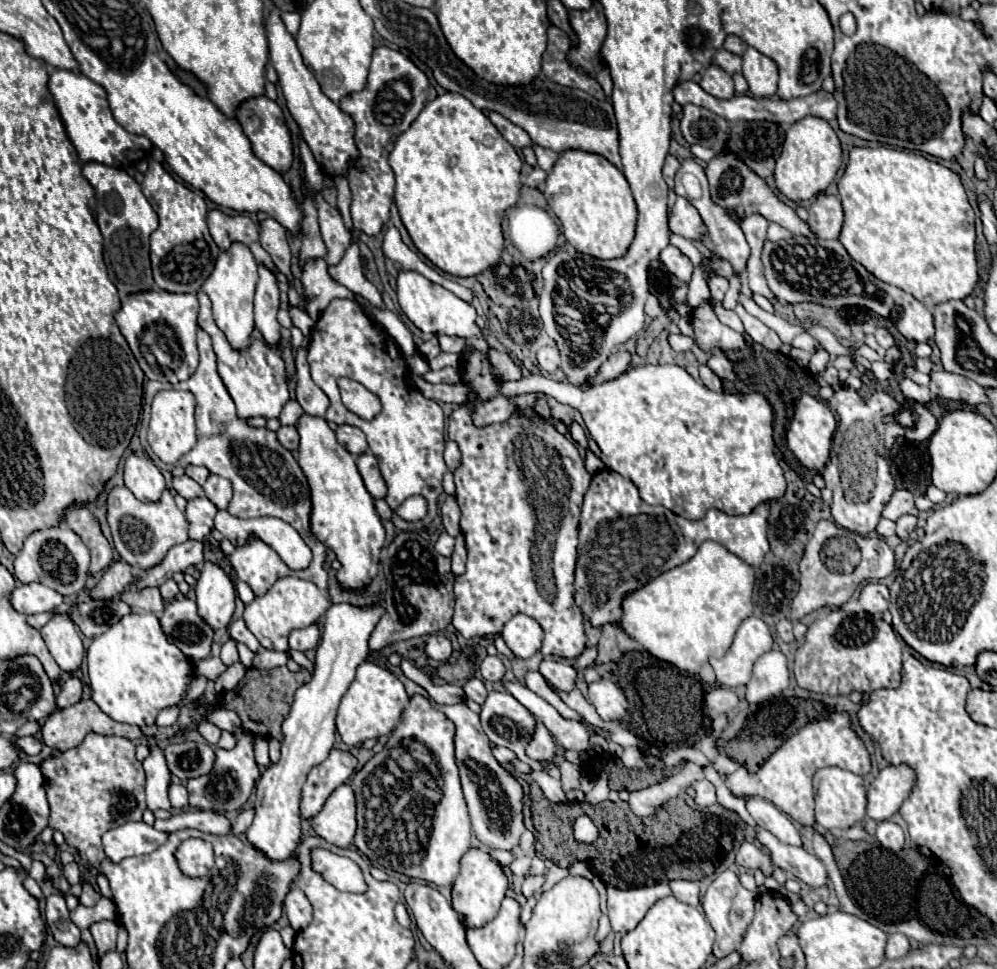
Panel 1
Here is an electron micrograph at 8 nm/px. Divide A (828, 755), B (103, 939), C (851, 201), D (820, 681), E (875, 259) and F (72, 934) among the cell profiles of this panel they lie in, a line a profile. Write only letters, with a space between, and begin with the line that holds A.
A
B
C E
D
F

